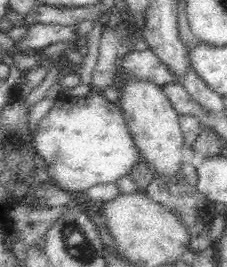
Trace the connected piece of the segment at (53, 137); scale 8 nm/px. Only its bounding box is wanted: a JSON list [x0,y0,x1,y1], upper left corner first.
[32,91,142,195]

